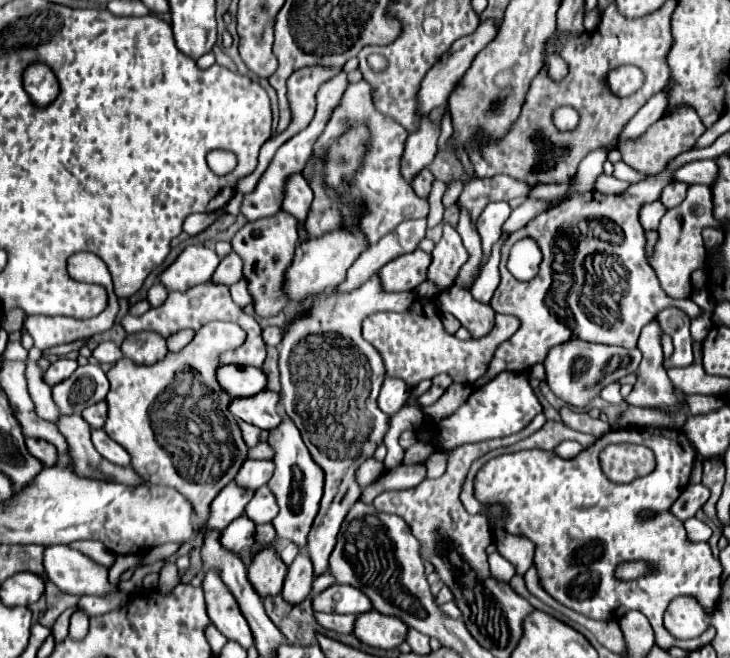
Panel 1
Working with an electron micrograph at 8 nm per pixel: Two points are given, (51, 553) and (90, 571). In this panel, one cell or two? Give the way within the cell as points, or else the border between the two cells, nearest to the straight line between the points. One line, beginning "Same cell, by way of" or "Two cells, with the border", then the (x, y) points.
Same cell, by way of (71, 556)

